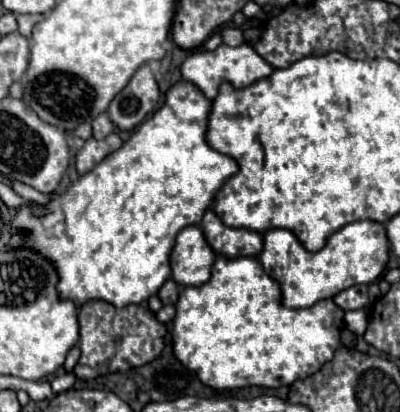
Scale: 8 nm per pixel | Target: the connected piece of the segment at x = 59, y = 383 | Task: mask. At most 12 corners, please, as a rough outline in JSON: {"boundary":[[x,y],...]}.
{"boundary":[[74,374],[52,380],[52,390],[56,394],[72,388],[76,382]]}

